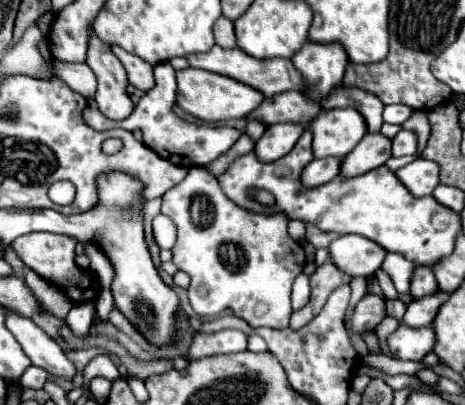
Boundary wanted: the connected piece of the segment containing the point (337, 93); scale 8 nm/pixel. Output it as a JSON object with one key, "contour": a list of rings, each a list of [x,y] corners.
{"contour":[[[337,87],[335,91],[331,91],[331,95],[321,105],[323,105],[323,109],[333,107],[333,105],[345,105],[345,107],[357,109],[365,117],[369,133],[379,133],[379,129],[383,125],[383,107],[385,105],[367,91]]]}

